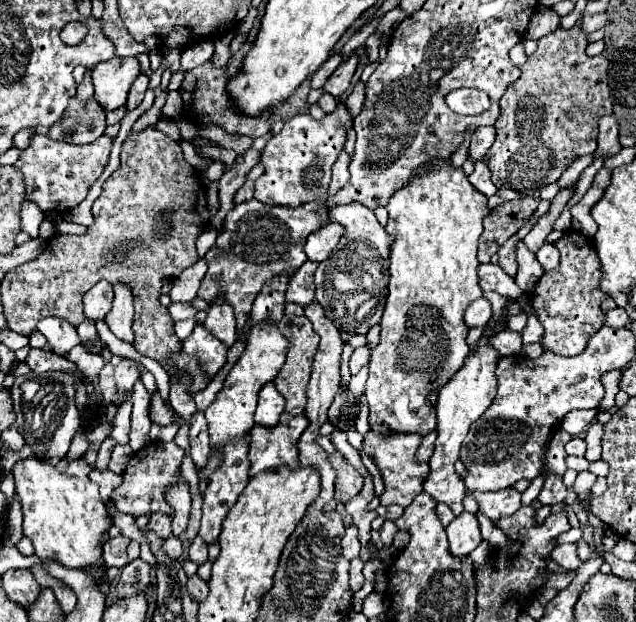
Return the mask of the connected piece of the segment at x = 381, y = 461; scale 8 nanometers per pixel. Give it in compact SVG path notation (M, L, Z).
M370 429L364 435L364 441L362 441L364 455L374 461L374 465L382 471L382 477L384 477L384 499L380 499L382 505L398 503L406 507L412 503L412 499L418 493L422 493L422 483L428 475L428 467L426 467L428 463L414 461L414 453L420 443L422 443L422 437L418 437L418 433L390 433L390 437L378 437L378 433Z

